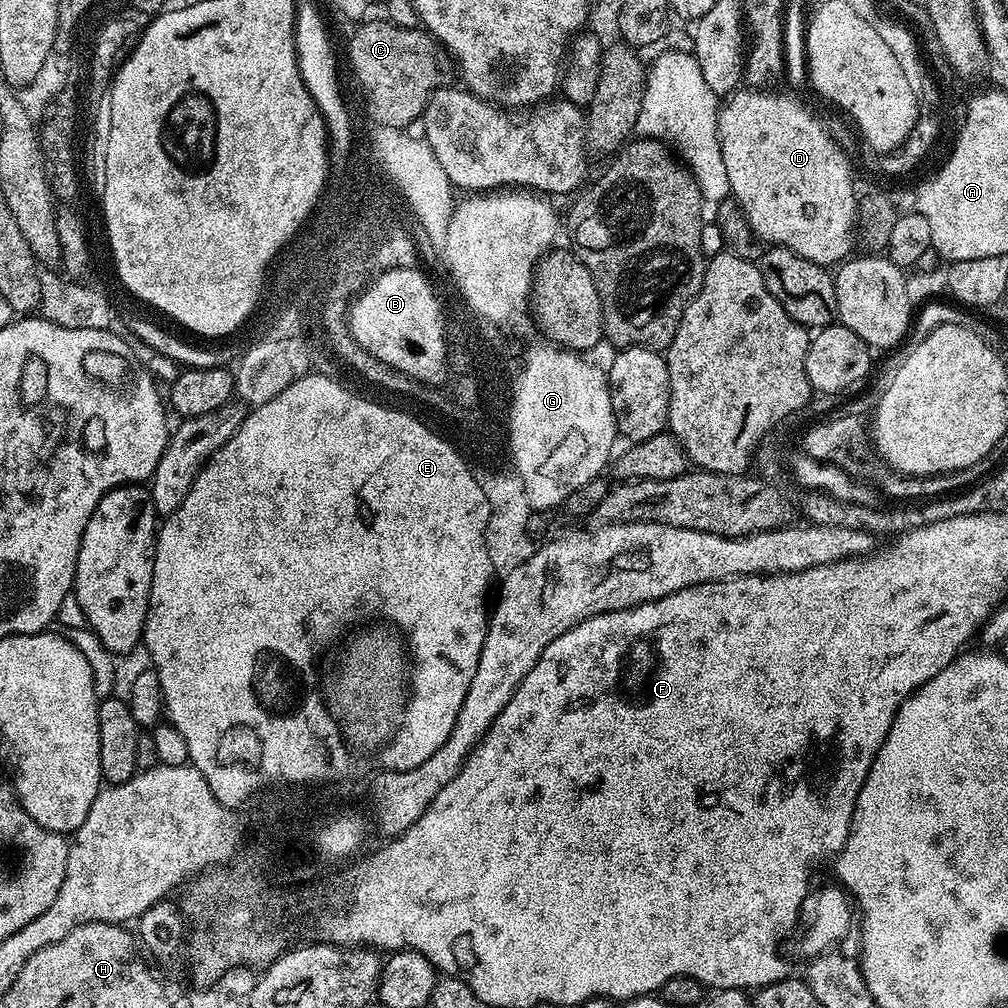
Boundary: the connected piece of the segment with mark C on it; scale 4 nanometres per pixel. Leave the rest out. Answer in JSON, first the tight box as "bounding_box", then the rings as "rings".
{"bounding_box":[347,19,454,129],"rings":[[[387,19],[368,20],[355,25],[356,33],[348,40],[347,67],[360,75],[354,83],[357,89],[364,91],[363,107],[367,115],[386,126],[407,129],[419,121],[424,114],[424,107],[429,97],[437,88],[449,83],[448,75],[454,72],[454,64],[447,52],[441,50],[436,41],[428,35],[423,27],[399,28]]]}

